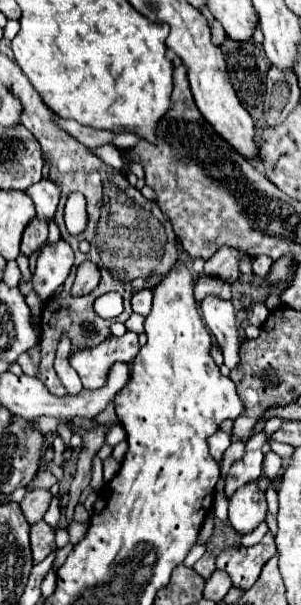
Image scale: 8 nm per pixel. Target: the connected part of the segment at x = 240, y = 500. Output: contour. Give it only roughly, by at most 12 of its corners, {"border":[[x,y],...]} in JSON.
{"border":[[256,481],[228,497],[228,521],[252,533],[266,517]]}

